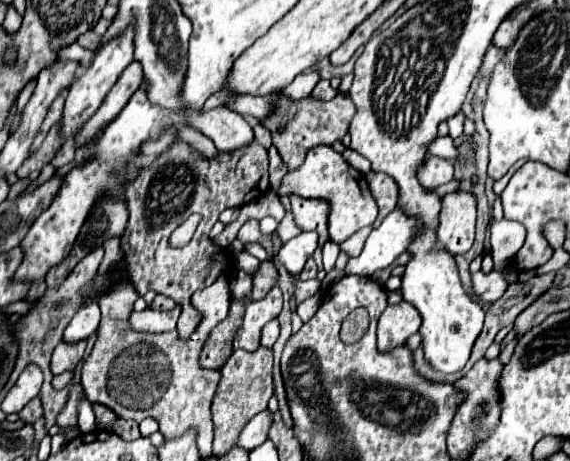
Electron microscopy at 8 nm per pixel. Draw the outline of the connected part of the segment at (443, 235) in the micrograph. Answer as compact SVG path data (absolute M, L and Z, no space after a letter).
M472 190L448 192L442 196L436 240L450 254L464 254L474 242L476 196Z

